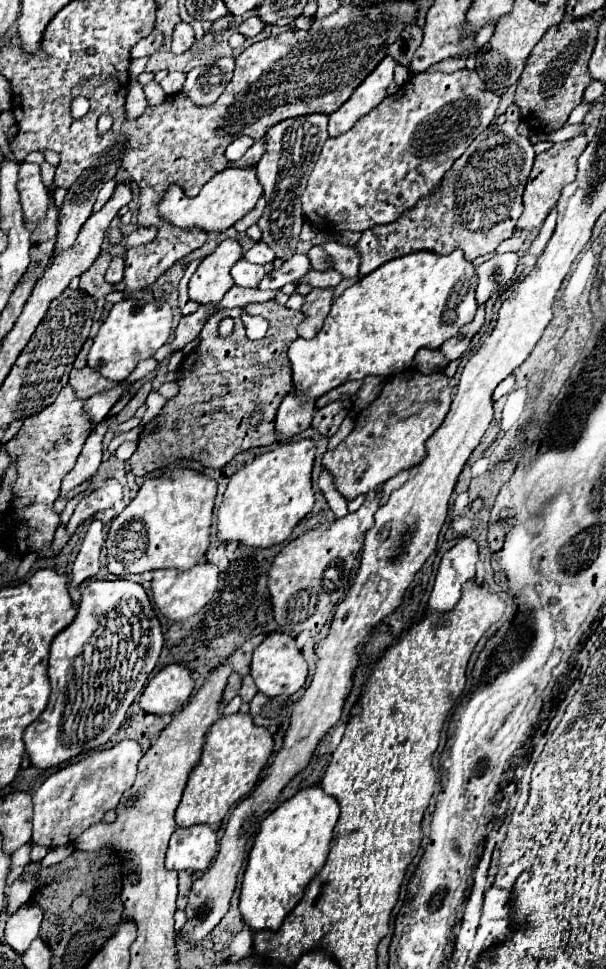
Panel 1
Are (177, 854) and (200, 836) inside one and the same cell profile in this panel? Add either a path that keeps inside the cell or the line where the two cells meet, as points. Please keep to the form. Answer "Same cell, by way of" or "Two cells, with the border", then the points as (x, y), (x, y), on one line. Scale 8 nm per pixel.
Same cell, by way of (192, 844)

